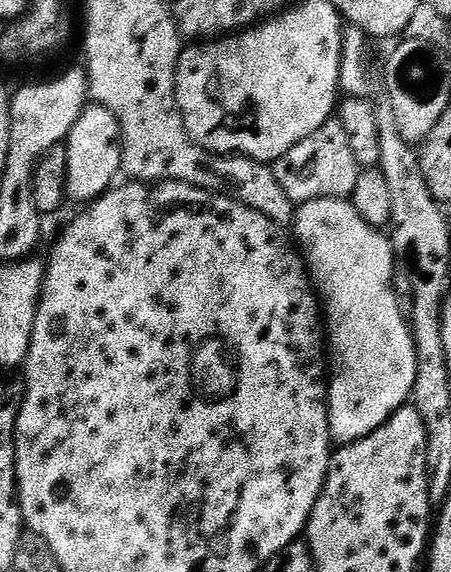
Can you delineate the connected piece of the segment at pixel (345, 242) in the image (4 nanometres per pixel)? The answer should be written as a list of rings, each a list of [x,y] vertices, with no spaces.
[[[348,198],[309,199],[302,207],[300,204],[296,208],[291,231],[323,304],[323,323],[327,328],[329,437],[337,445],[354,443],[382,427],[399,408],[410,402],[417,376],[413,333],[406,312],[405,315],[401,312],[397,295],[393,292],[393,244],[384,230],[359,217]]]

